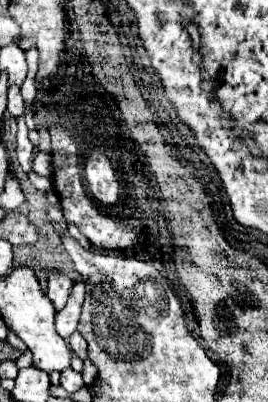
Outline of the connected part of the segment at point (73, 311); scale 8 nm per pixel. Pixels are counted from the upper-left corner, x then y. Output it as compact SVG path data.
M74 282L66 306L56 312L56 332L62 338L68 338L72 332L76 332L82 302L84 302L84 282Z

